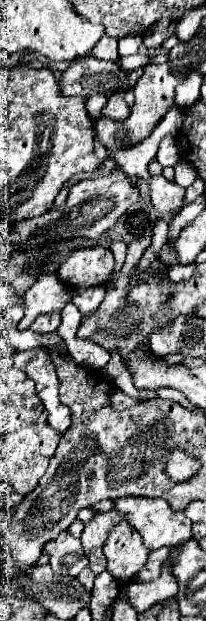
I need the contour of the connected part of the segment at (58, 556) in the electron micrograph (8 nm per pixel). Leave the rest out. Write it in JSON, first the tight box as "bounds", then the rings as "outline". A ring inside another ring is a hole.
{"bounds":[44,532,88,578],"outline":[[[62,532],[58,538],[46,542],[44,552],[50,556],[52,572],[58,576],[74,578],[82,568],[88,566],[88,558],[82,550],[80,540],[68,532]]]}

